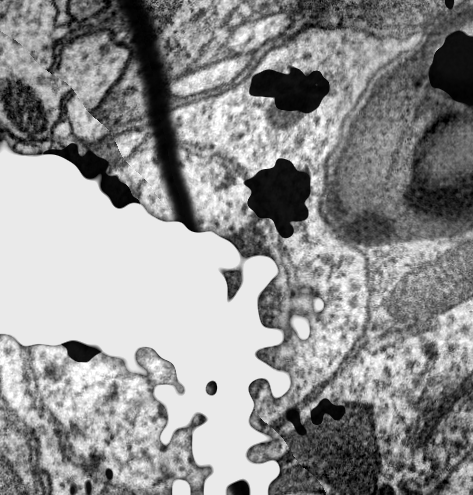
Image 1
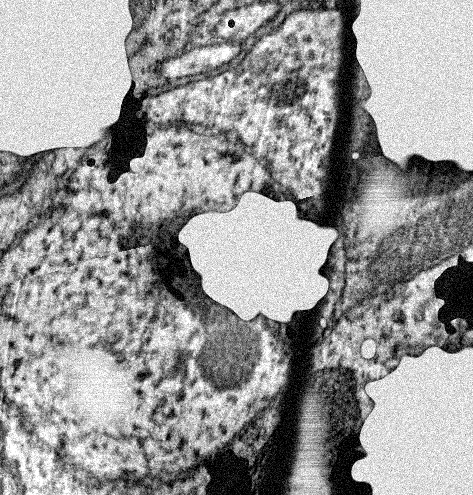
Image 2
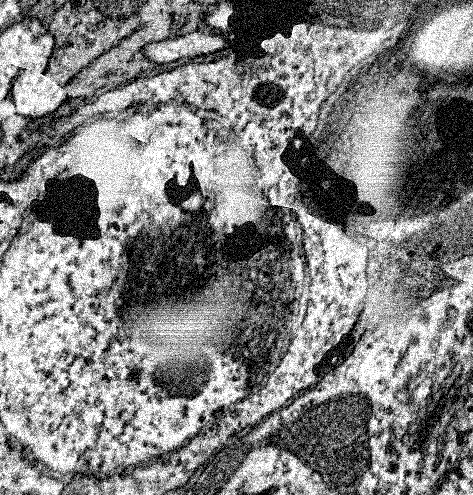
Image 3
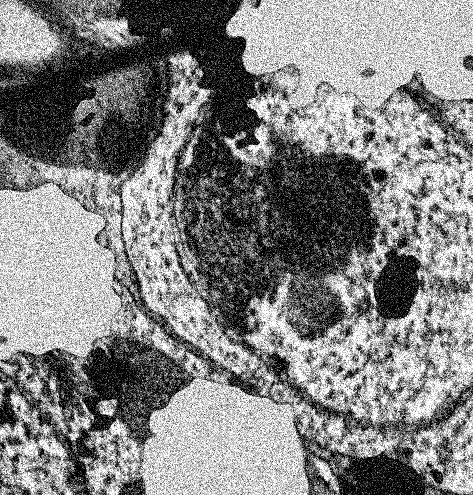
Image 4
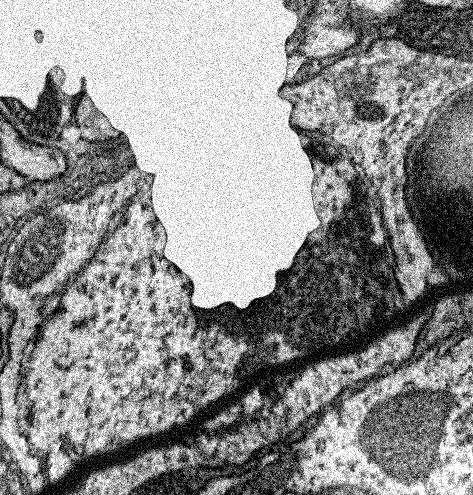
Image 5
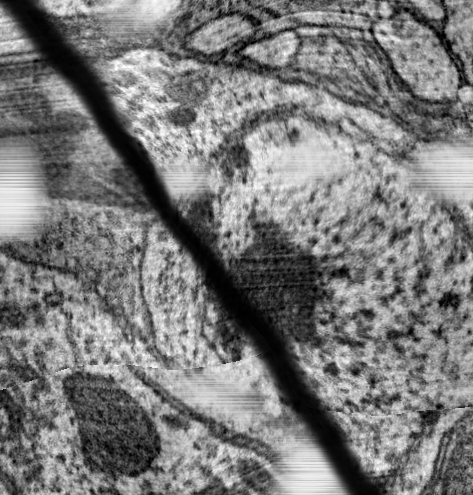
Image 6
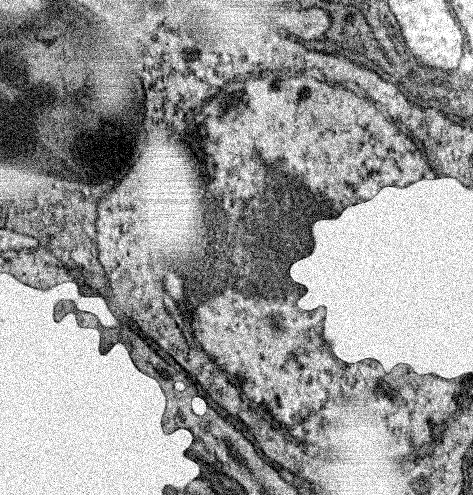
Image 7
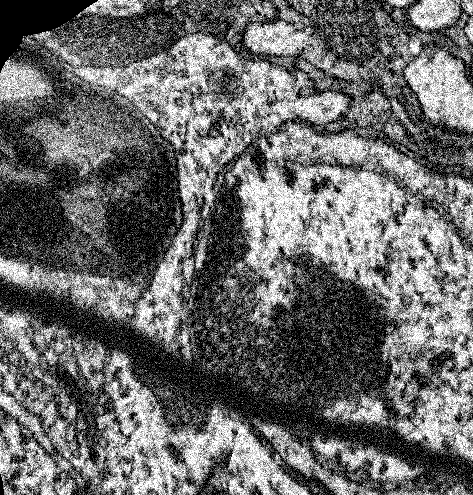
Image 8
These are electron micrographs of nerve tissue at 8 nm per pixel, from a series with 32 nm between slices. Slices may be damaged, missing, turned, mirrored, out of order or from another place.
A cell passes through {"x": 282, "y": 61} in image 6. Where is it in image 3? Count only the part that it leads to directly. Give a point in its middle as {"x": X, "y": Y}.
{"x": 197, "y": 45}

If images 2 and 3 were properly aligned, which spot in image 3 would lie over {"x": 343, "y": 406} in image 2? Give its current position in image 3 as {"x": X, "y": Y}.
{"x": 355, "y": 437}

